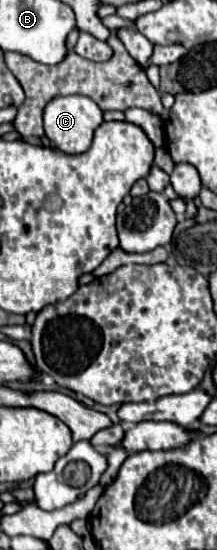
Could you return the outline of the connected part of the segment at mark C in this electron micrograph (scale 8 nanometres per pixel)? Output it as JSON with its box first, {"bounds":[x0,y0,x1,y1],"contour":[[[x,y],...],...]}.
{"bounds":[43,95,103,155],"contour":[[[61,95],[47,103],[45,113],[43,113],[43,123],[45,123],[47,139],[57,149],[61,149],[63,153],[69,153],[69,155],[77,155],[77,153],[83,153],[89,149],[93,131],[103,123],[103,111],[89,97],[83,97],[83,95],[65,95],[63,97]]]}

